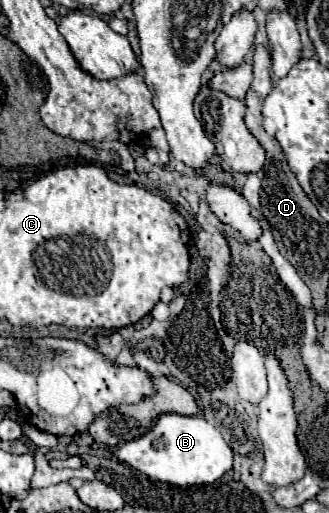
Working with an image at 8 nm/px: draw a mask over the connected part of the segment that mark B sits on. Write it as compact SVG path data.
M162 414L152 430L132 442L118 448L118 458L134 470L146 474L150 480L160 480L174 486L200 486L216 482L224 472L232 468L232 450L224 442L222 434L198 416Z

